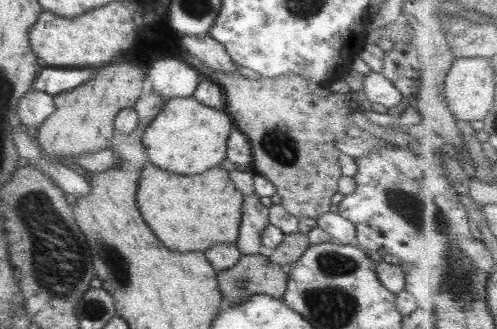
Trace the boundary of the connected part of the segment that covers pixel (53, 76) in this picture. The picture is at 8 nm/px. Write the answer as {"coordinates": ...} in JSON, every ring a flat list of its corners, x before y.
{"coordinates":[[44,67,34,75,30,89,43,91,52,96,62,91,70,91,90,77,92,77,91,69]]}

